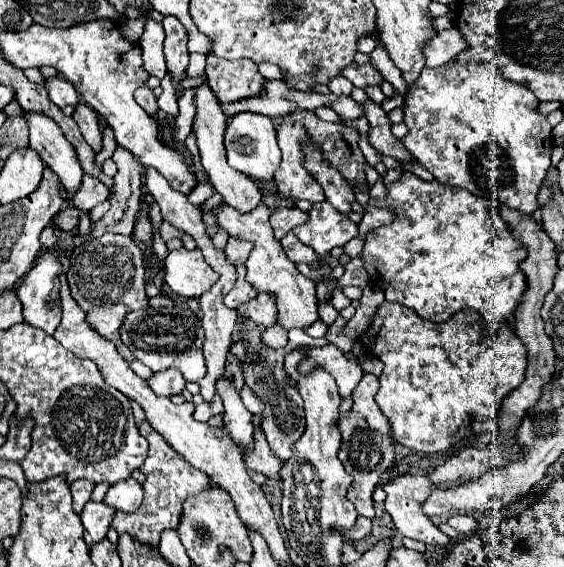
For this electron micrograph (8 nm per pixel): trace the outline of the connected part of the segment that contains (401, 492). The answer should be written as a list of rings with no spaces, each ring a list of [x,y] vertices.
[[[406,474],[406,476],[398,476],[398,478],[394,478],[392,482],[384,484],[384,490],[386,490],[386,494],[388,494],[386,500],[384,500],[384,506],[386,506],[388,514],[392,516],[396,528],[398,528],[398,532],[400,532],[402,536],[410,536],[412,540],[420,540],[420,542],[424,542],[426,546],[446,546],[446,544],[450,544],[450,538],[456,539],[457,536],[459,537],[457,530],[450,527],[447,523],[436,526],[428,516],[422,516],[422,510],[420,510],[418,504],[424,502],[434,490],[448,490],[448,488],[456,488],[456,486],[462,486],[462,484],[466,484],[466,482],[434,486],[432,480],[428,478],[428,474],[424,474],[424,476],[408,476],[408,474]]]

